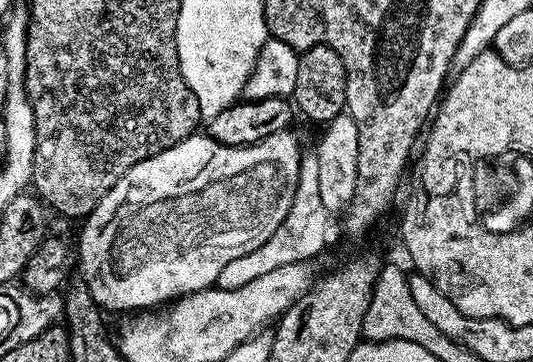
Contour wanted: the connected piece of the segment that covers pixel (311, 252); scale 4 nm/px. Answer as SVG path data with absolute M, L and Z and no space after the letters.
M308 152L300 159L298 172L298 188L294 192L294 204L290 204L290 212L286 212L286 220L278 224L278 232L262 244L262 248L254 248L246 256L238 256L238 260L230 260L220 273L219 289L232 290L238 284L236 274L255 276L271 272L274 268L282 268L282 264L298 264L319 259L319 254L328 246L328 221L330 215L326 204L322 204L320 185L318 184L318 160L315 153Z

